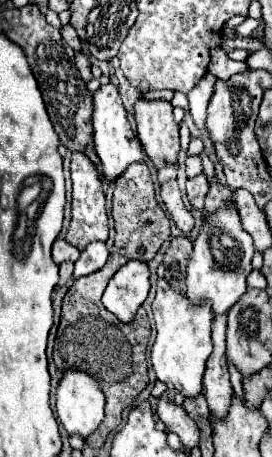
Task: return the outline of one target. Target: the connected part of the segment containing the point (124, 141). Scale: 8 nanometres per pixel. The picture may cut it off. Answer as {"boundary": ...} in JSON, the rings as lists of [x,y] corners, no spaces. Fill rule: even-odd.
{"boundary":[[[101,85],[93,93],[93,129],[95,129],[95,151],[103,163],[103,175],[107,181],[117,179],[131,163],[143,161],[143,149],[137,139],[137,135],[131,131],[131,125],[127,121],[127,111],[123,109],[121,97],[117,93],[115,85]]]}

